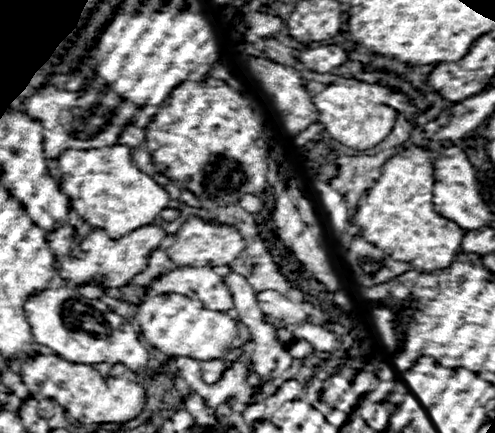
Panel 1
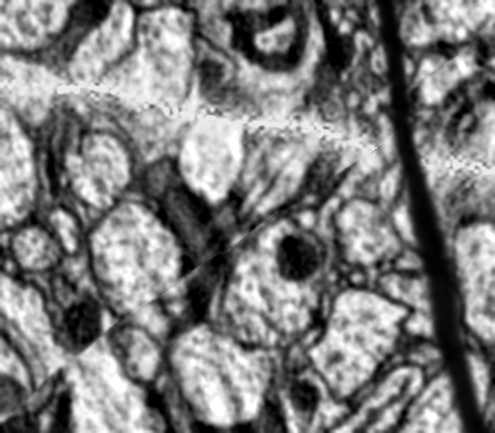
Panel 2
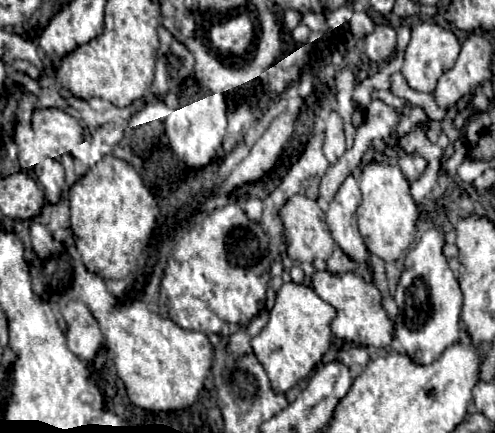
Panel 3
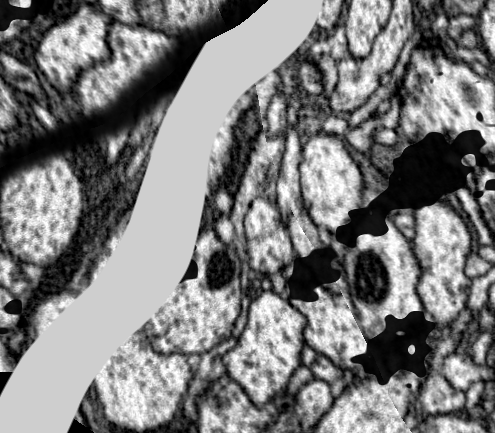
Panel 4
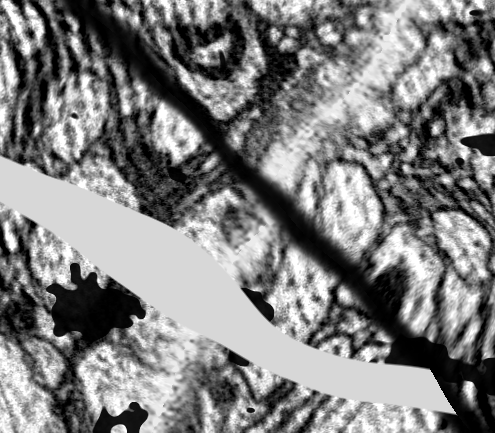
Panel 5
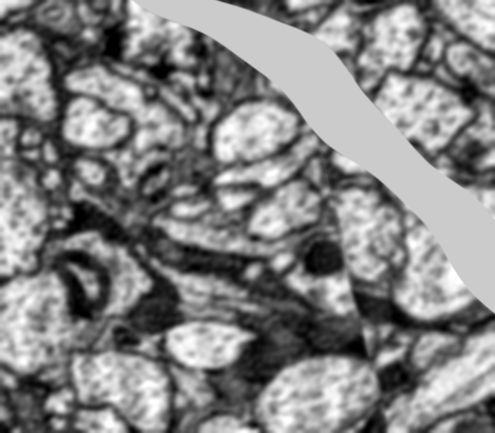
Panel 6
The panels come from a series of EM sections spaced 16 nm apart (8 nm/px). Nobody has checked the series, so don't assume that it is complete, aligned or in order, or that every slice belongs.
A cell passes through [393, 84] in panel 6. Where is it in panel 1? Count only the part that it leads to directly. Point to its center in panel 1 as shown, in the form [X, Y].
[113, 198]

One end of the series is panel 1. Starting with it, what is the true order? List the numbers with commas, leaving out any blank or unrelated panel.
1, 3, 2, 5, 6, 4

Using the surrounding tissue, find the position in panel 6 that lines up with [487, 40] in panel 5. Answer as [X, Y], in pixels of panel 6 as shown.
[62, 42]

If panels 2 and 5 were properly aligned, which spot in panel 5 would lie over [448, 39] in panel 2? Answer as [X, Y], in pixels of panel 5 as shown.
[457, 15]

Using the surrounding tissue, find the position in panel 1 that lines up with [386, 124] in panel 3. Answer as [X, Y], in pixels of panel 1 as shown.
[263, 362]

